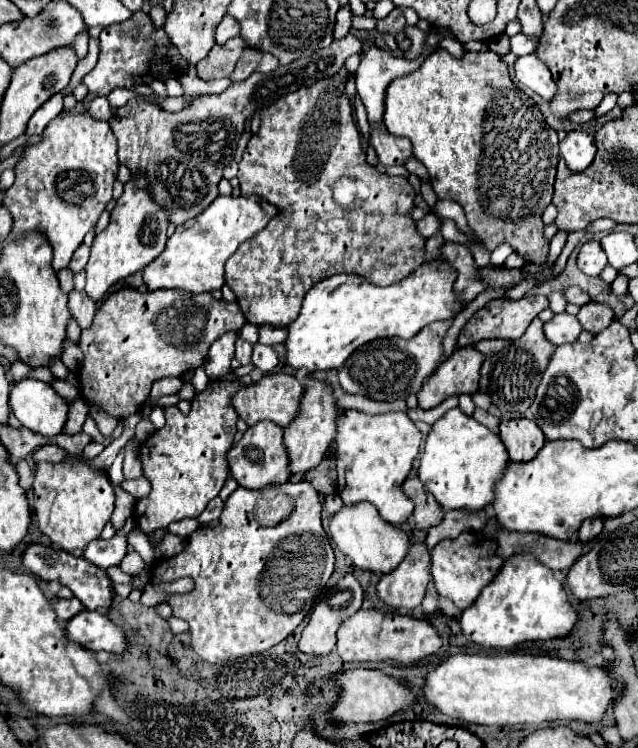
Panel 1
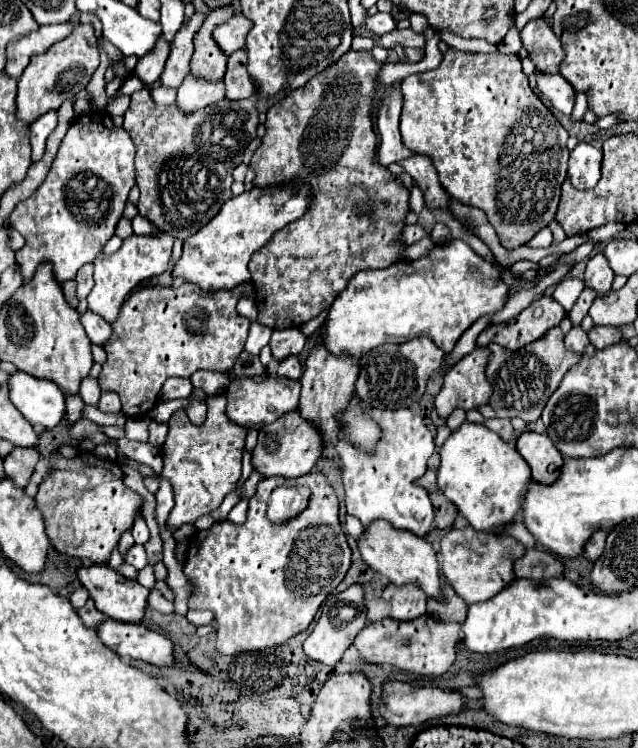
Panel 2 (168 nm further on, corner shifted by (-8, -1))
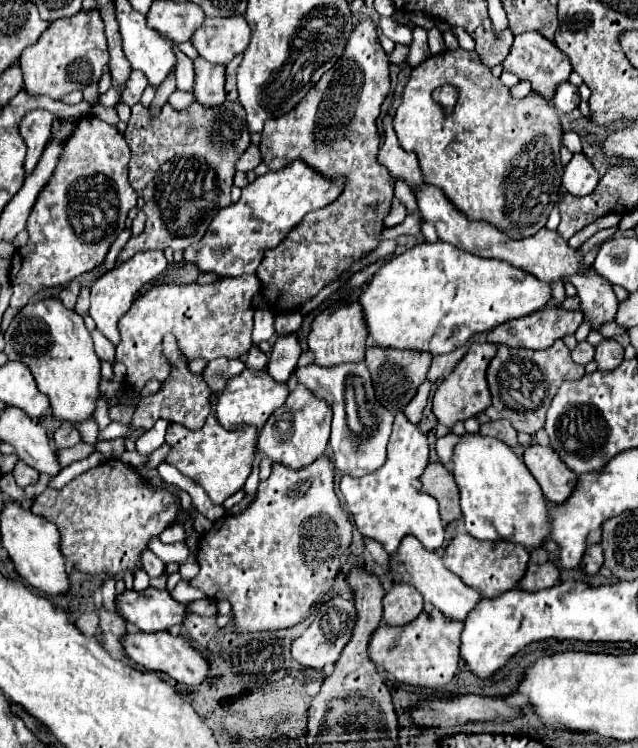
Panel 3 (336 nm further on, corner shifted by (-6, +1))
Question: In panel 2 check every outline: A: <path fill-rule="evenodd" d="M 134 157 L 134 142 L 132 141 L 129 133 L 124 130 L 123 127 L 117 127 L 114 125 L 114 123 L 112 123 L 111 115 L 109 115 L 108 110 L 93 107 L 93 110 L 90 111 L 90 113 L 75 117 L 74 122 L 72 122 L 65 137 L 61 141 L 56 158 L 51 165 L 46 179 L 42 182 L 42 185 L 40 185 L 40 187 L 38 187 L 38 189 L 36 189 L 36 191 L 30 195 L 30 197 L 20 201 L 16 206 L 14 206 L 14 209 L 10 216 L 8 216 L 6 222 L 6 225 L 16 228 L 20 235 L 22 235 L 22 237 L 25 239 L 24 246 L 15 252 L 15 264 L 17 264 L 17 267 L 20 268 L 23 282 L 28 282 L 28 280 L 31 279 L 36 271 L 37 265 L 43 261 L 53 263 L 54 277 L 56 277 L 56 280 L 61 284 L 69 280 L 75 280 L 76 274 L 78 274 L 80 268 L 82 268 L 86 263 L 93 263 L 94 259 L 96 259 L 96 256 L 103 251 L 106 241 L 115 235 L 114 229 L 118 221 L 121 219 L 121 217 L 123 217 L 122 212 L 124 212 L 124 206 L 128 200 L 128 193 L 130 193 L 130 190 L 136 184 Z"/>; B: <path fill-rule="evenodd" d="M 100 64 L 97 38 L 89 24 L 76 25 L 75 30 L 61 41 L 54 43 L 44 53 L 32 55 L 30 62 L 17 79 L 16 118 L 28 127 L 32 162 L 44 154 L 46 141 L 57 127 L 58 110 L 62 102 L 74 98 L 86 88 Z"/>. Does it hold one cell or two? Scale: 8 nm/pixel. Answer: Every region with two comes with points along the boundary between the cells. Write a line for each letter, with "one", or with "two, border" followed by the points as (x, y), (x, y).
A: one
B: two, border (57, 110), (47, 110), (27, 126)

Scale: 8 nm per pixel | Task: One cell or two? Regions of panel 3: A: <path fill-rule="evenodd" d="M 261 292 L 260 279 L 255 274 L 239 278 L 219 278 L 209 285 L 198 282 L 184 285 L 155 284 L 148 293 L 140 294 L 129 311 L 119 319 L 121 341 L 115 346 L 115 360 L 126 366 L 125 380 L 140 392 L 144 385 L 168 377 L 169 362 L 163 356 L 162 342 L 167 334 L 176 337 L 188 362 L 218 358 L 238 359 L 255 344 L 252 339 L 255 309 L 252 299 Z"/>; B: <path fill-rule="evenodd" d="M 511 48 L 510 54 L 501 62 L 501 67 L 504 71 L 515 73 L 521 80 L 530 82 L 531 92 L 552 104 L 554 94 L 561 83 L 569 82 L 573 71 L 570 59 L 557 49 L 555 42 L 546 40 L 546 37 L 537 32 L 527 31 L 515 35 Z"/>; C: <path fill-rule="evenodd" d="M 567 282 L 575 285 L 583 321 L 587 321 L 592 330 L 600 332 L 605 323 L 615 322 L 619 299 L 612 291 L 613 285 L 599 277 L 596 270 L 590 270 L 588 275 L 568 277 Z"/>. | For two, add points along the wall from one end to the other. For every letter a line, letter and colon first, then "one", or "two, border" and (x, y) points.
A: one
B: one
C: one

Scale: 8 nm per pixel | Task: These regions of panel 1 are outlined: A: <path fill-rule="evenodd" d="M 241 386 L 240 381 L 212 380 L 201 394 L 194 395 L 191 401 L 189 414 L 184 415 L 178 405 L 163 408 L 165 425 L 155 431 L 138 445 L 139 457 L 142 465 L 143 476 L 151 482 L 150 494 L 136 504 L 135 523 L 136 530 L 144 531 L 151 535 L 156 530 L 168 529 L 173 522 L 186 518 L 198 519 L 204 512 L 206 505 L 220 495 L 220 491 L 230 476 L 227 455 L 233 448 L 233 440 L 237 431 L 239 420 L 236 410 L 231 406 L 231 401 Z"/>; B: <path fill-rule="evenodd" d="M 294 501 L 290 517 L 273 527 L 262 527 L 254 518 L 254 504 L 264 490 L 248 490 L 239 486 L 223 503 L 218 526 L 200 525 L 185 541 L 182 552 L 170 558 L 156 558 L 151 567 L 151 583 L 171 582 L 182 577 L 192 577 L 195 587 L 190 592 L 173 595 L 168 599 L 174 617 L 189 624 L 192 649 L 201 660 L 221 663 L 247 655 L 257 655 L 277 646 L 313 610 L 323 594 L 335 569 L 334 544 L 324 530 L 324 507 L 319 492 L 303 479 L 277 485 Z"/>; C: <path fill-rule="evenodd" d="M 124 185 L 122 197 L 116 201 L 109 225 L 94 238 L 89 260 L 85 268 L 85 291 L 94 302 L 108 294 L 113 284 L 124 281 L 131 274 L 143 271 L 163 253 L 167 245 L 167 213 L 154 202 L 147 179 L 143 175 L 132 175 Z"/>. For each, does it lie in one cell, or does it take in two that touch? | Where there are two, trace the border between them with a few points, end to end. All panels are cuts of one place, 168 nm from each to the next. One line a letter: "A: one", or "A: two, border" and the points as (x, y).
A: one
B: one
C: one

